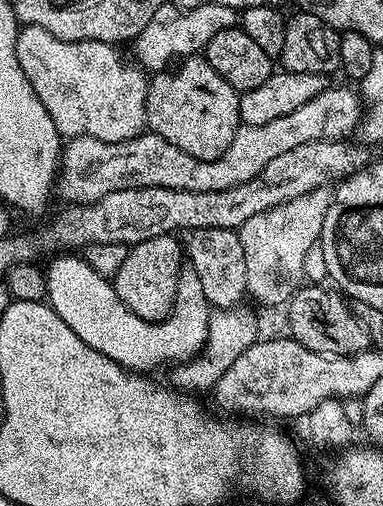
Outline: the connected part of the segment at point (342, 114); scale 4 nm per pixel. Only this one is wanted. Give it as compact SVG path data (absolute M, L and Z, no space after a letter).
M325 87L309 103L297 107L290 115L281 115L281 119L273 119L260 125L240 124L233 135L233 143L217 159L193 159L193 155L185 155L181 147L173 147L173 143L165 143L156 133L144 131L139 136L128 141L105 143L92 137L73 137L62 146L61 164L57 174L57 193L64 197L64 202L72 205L93 203L113 191L132 189L133 187L169 187L177 191L225 191L225 187L237 187L241 183L249 183L253 175L261 175L266 165L277 159L285 151L293 151L293 147L301 147L301 143L314 141L342 141L350 138L358 130L359 122L363 120L364 102L360 94L351 89L331 89Z

